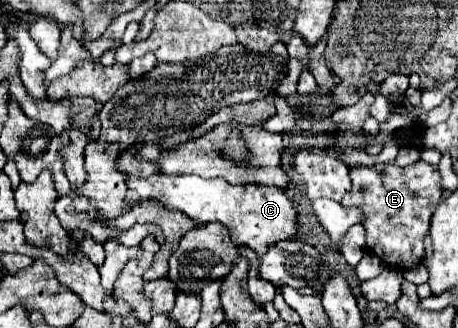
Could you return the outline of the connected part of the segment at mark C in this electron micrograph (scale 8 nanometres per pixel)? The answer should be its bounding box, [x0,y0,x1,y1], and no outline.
[129,173,297,255]

